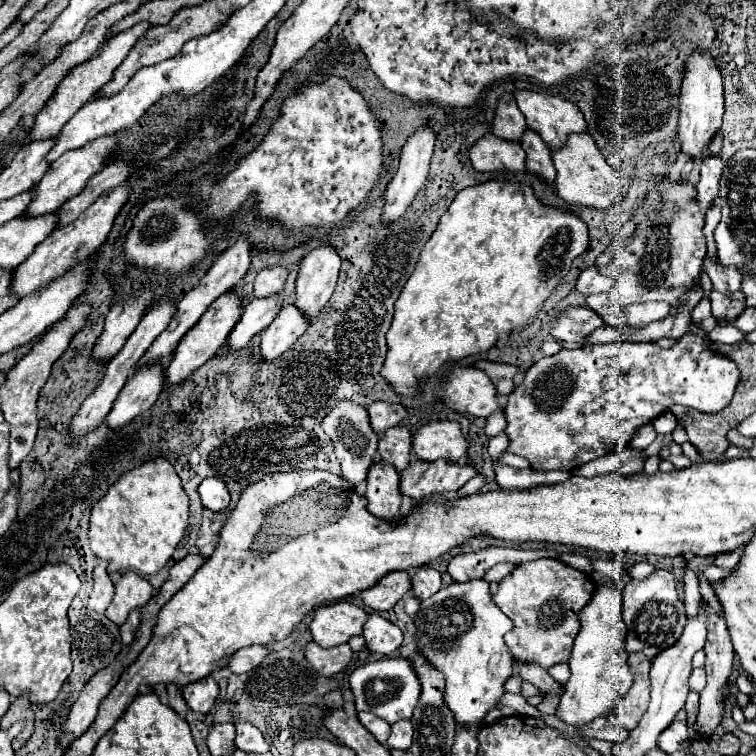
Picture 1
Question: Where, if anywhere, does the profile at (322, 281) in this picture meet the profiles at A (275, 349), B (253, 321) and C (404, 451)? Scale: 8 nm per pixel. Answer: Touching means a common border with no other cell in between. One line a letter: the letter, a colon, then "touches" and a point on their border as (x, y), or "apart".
A: touches (301, 312)
B: touches (294, 283)
C: apart

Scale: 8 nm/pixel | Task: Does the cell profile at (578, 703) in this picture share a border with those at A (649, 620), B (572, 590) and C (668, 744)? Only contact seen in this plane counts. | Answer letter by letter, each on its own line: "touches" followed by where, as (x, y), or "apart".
A: touches (625, 634)
B: touches (579, 621)
C: apart

